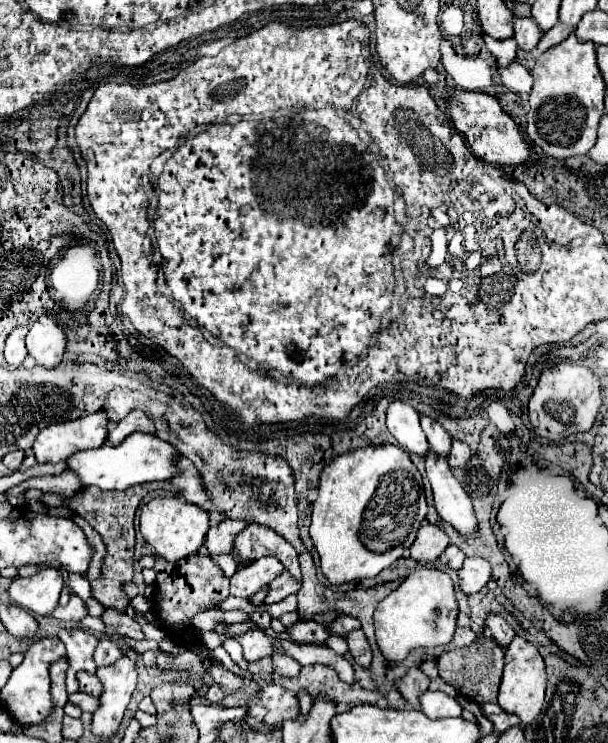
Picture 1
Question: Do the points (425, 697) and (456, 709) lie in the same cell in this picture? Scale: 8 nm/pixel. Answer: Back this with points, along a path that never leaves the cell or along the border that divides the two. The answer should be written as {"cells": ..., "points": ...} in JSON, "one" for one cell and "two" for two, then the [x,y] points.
{"cells":"one","points":[[441,699]]}

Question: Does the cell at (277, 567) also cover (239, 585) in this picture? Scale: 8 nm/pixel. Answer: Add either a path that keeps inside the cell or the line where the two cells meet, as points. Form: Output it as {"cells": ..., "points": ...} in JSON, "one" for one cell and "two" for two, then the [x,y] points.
{"cells":"one","points":[[262,565]]}

